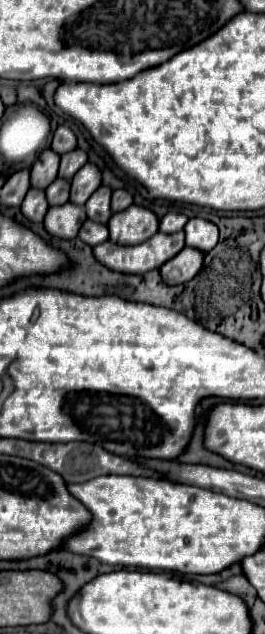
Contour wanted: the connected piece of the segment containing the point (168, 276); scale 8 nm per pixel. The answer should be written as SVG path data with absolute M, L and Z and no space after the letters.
M184 248L180 254L176 254L176 258L168 260L160 268L160 276L168 286L184 284L198 274L198 270L202 268L202 258L204 256L200 256L196 250Z

